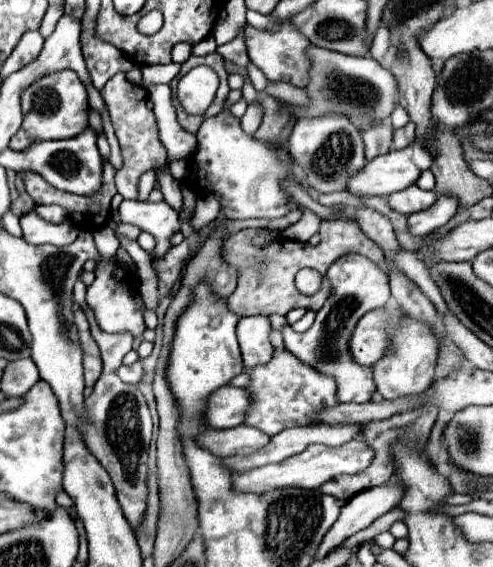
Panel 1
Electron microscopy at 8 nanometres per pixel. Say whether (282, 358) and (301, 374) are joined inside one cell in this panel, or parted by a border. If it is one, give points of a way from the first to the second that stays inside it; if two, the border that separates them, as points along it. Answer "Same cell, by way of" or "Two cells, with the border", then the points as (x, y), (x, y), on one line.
Same cell, by way of (293, 365)

